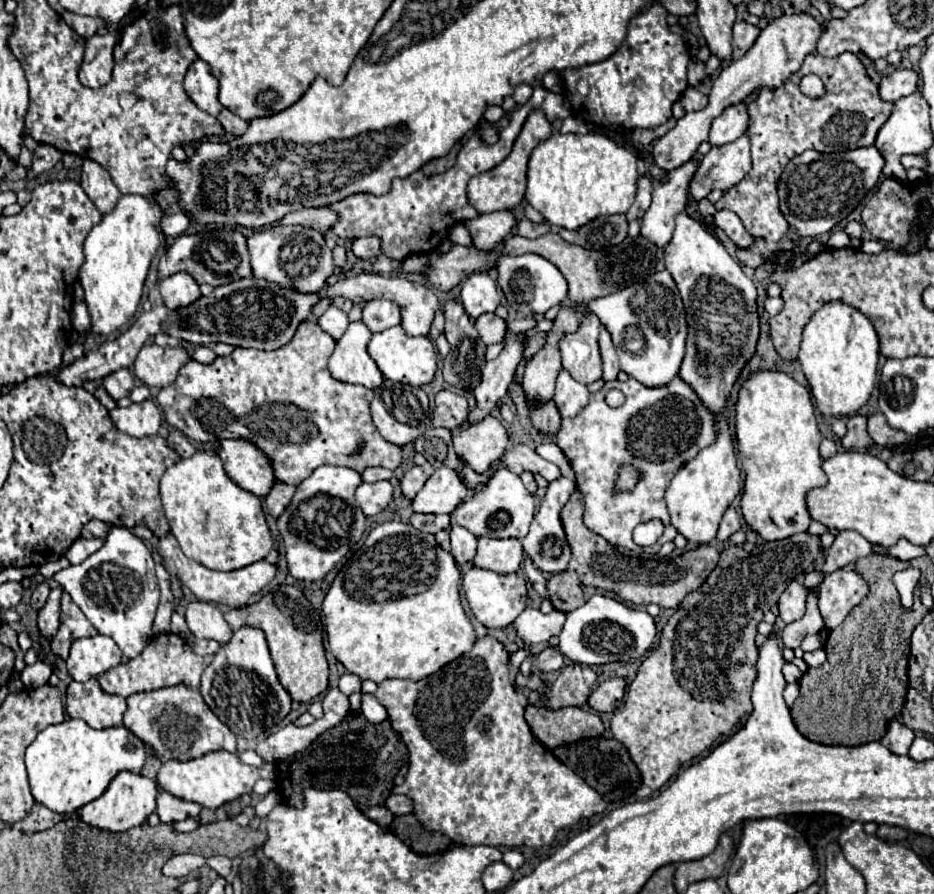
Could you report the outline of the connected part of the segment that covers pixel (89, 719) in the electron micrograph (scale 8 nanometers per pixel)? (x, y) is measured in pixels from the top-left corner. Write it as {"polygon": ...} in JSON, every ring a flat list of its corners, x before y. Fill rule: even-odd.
{"polygon":[[90,679,86,683,72,681,66,693,66,713,70,717,84,719,94,729,122,725,126,699,104,693,96,679]]}

